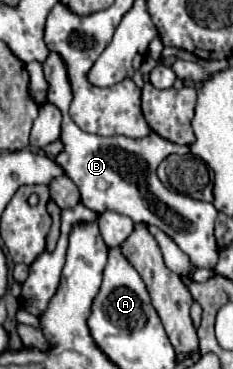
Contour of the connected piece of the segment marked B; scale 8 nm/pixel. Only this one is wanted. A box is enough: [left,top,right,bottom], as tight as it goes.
[43,52,217,268]

